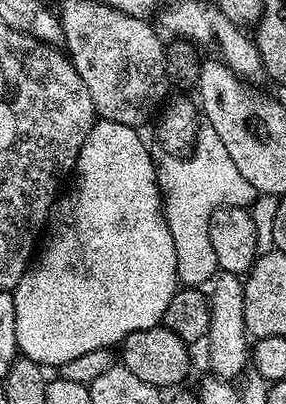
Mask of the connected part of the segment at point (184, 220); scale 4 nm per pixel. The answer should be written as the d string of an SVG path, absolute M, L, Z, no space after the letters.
M228 150L209 151L209 155L197 155L197 163L177 163L177 159L165 160L159 155L157 186L161 191L165 220L175 244L178 282L187 287L204 286L219 271L215 249L211 244L211 217L221 207L250 208L253 205L251 203L258 199L259 193L251 185L251 181L236 168Z

